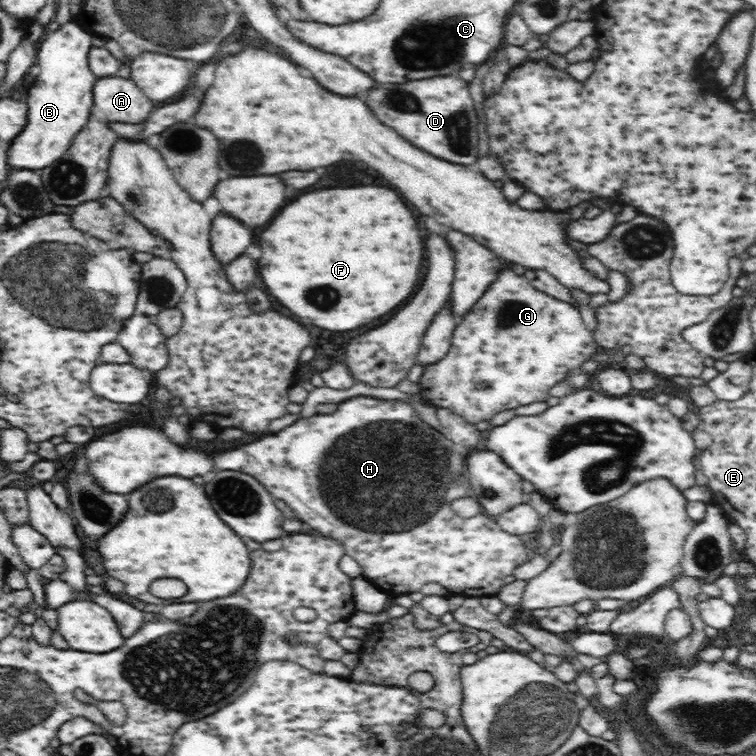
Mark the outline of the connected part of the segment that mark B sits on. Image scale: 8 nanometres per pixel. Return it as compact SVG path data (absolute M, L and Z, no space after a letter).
M70 20L59 29L49 29L38 44L37 65L40 74L27 88L27 123L7 148L7 163L16 170L38 170L64 159L76 134L87 126L93 105L97 76L88 65L92 34Z

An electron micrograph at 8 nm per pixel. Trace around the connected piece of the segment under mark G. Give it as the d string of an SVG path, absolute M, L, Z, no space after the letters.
M505 265L496 282L457 324L446 356L424 367L418 393L434 408L448 409L472 424L489 421L499 412L548 400L550 388L560 380L568 380L572 388L584 388L590 374L584 374L580 366L600 350L593 332L585 328L576 307L533 288L524 276L518 276L509 265Z

